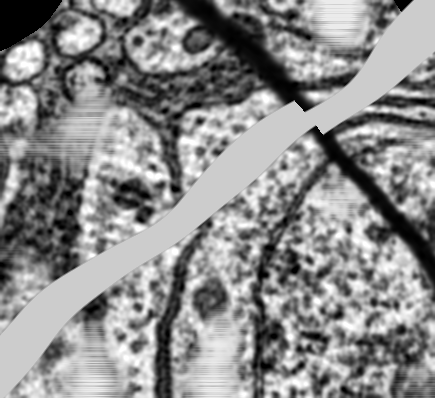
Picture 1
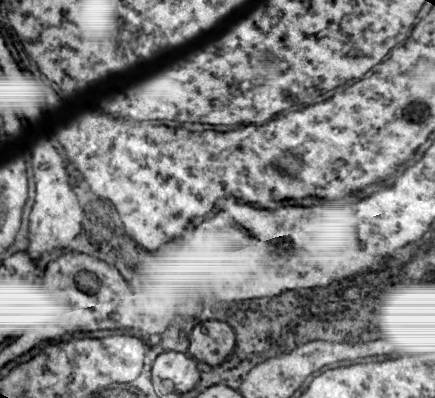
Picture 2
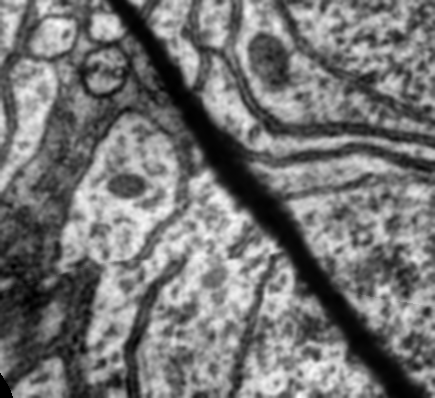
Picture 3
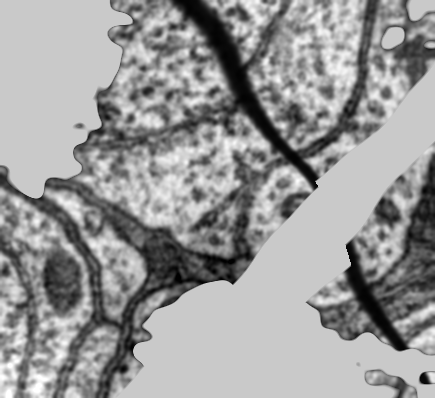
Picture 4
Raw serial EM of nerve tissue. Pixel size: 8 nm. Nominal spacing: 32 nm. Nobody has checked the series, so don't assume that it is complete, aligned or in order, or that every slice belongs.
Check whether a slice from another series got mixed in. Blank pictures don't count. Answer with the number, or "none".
none

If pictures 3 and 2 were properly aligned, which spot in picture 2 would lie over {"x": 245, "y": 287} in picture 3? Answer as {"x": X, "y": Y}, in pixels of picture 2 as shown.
{"x": 274, "y": 134}

